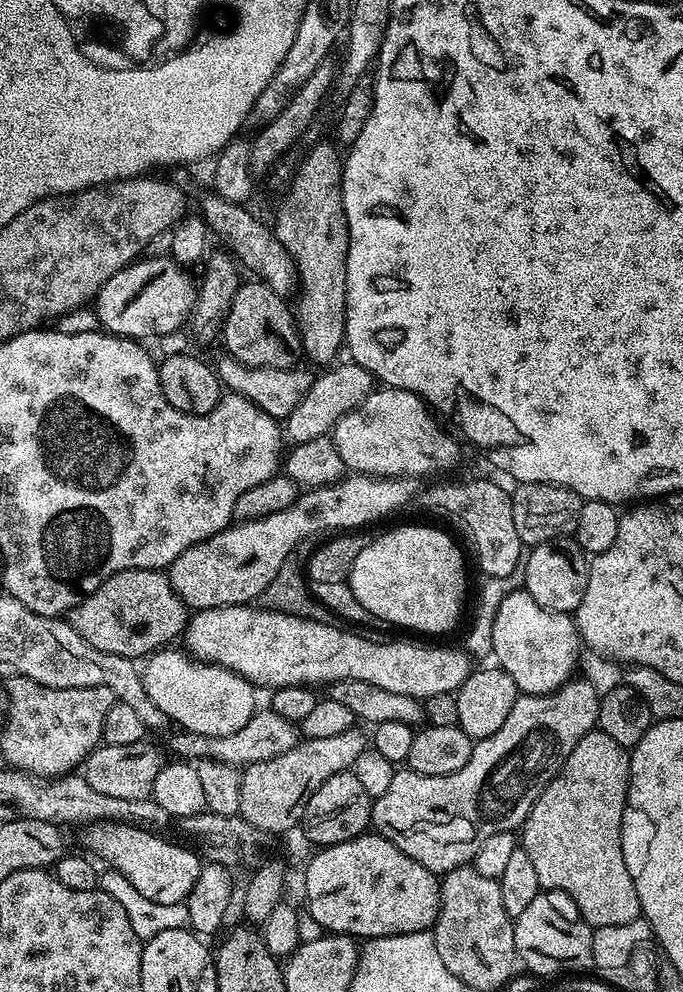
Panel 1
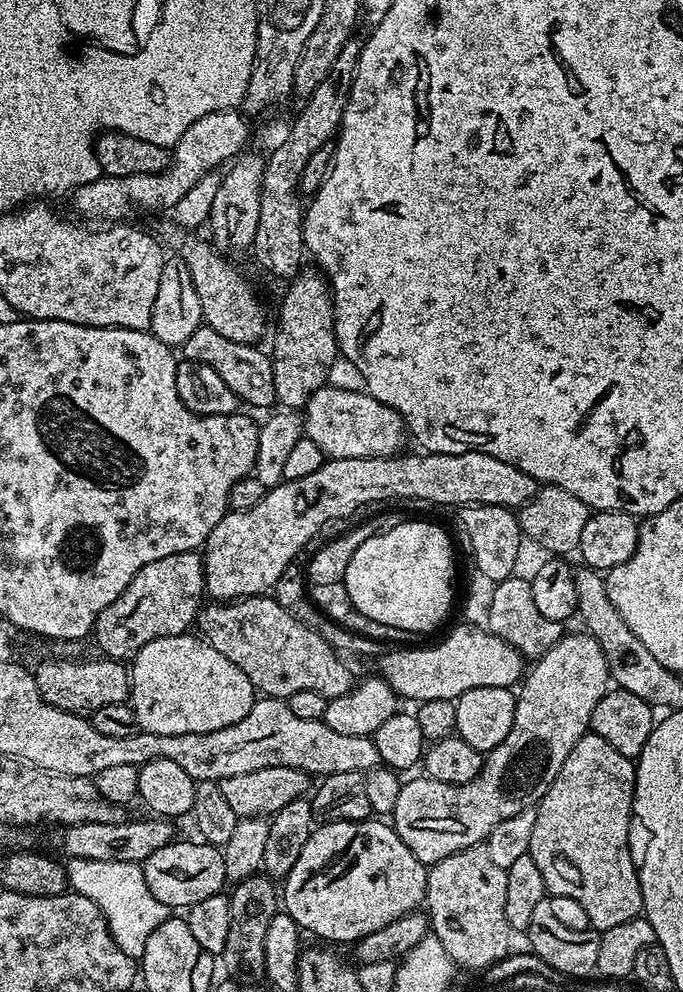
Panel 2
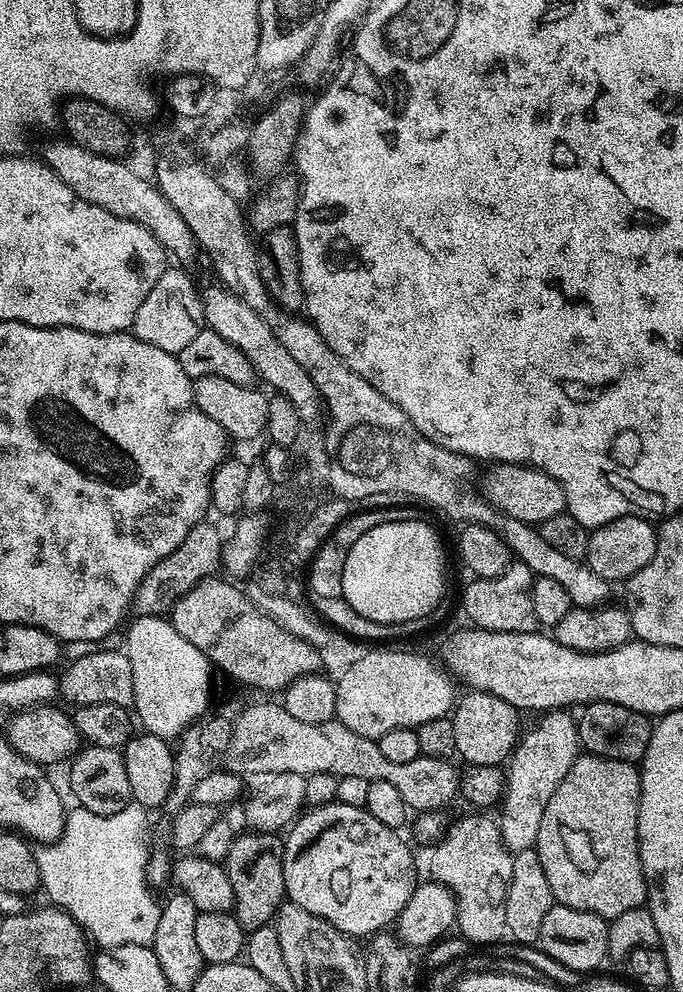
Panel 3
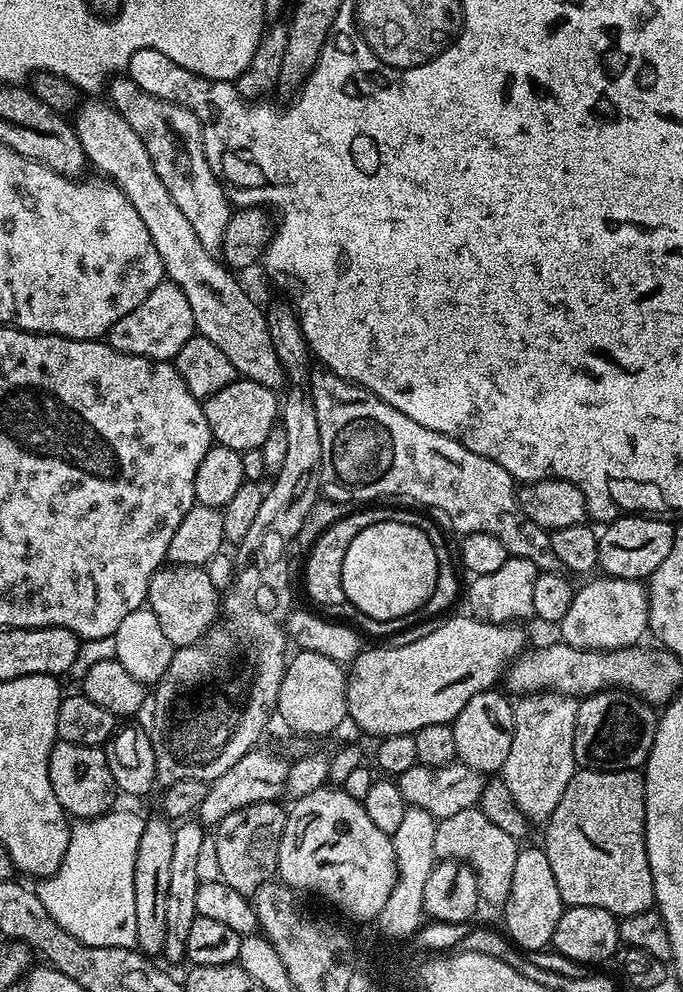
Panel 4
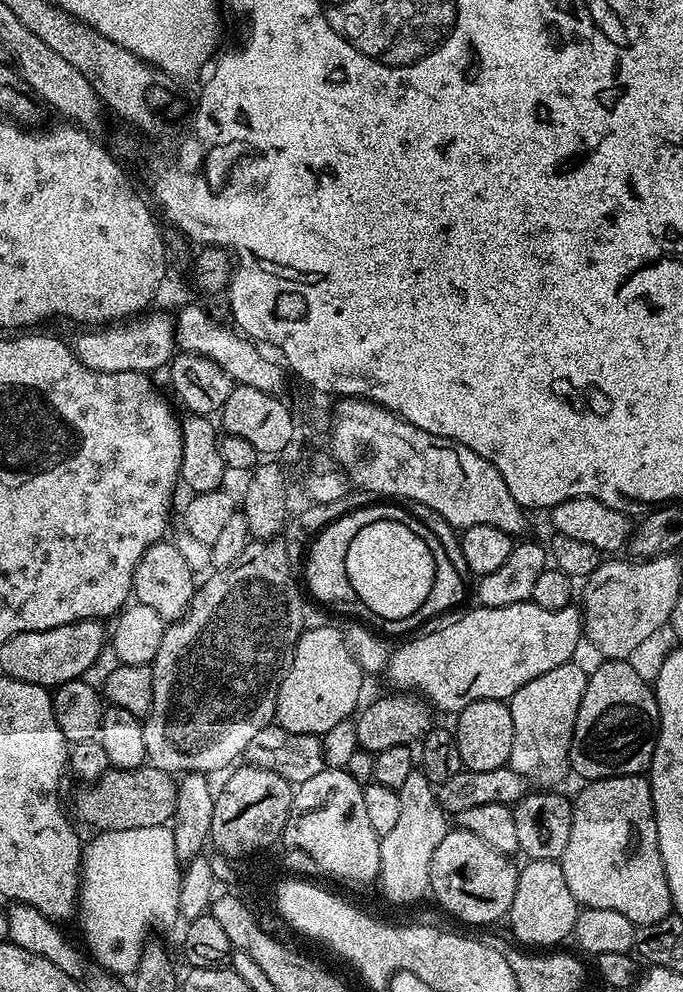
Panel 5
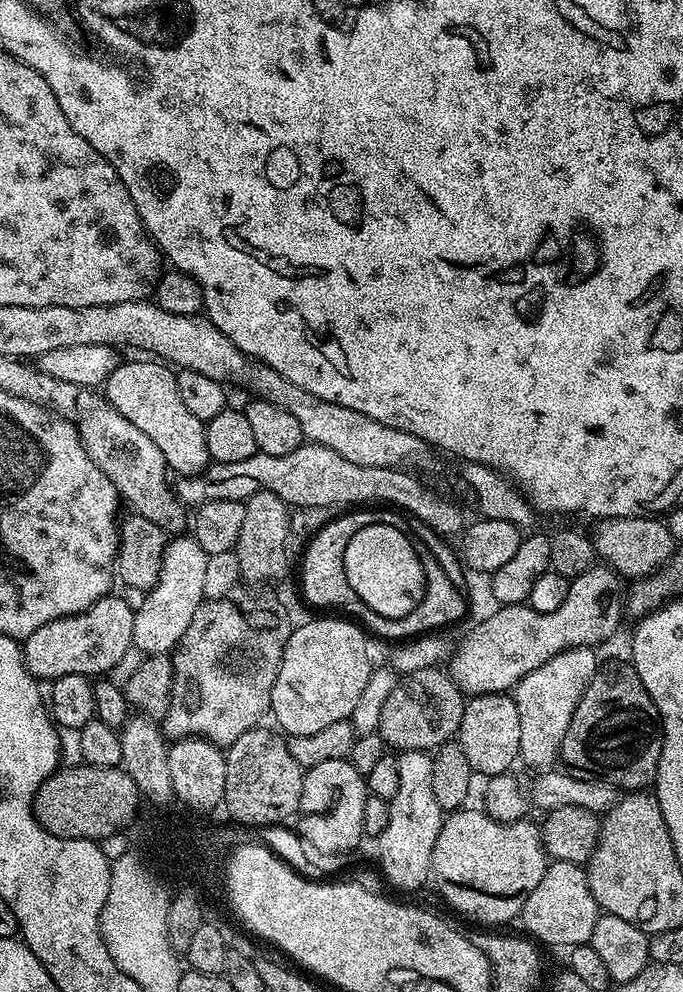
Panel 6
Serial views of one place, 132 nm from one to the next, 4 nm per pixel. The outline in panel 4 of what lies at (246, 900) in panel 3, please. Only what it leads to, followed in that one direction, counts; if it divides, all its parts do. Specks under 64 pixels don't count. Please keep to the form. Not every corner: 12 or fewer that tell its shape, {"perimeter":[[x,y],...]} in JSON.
{"perimeter":[[283,803],[215,825],[220,879],[252,898],[276,872]]}

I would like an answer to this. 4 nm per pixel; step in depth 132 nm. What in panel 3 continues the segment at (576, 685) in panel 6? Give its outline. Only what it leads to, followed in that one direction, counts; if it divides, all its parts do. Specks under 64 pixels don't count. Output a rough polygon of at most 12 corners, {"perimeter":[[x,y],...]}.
{"perimeter":[[564,710],[512,749],[499,809],[515,854],[535,845],[550,794],[581,755]]}

